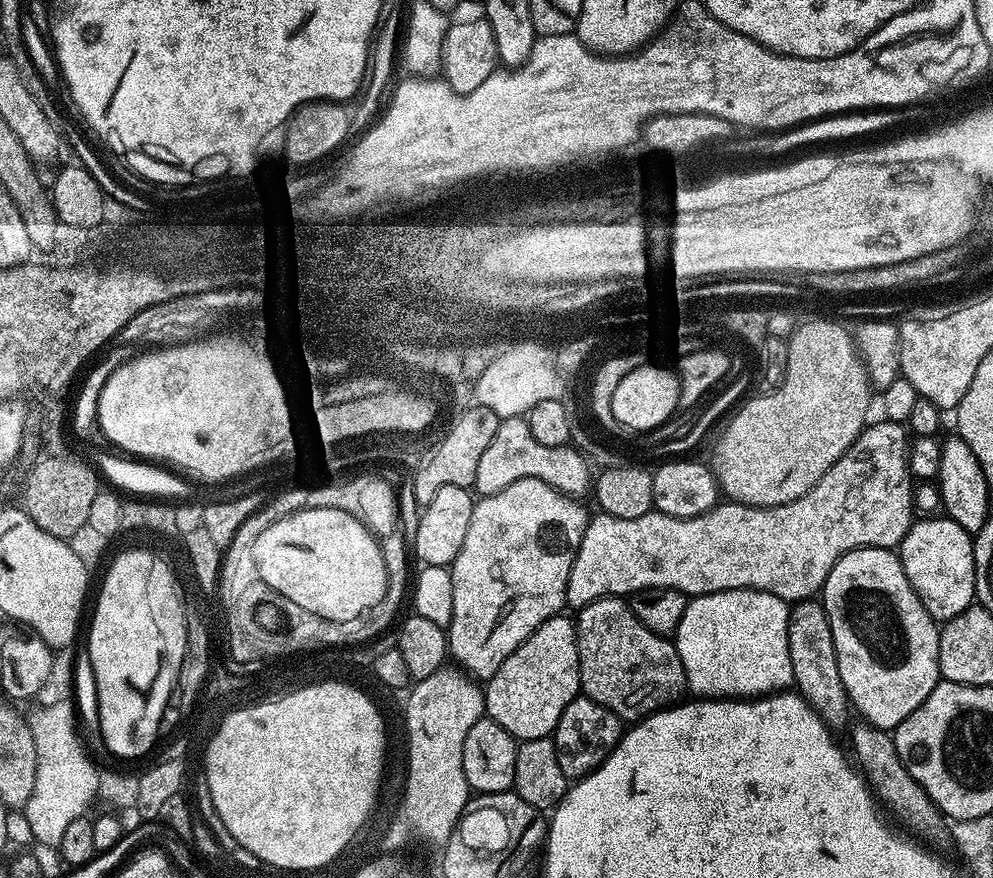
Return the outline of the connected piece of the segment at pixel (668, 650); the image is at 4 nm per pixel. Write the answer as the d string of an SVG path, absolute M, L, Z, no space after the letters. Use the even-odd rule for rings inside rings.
M604 596L579 609L575 617L576 645L580 655L580 686L583 695L606 706L624 722L639 722L651 712L659 712L679 701L688 688L688 679L678 658L675 643L667 636L646 630L632 613L629 601L619 596Z

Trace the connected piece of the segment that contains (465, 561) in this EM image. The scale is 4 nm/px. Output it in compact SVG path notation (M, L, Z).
M522 478L518 482L503 488L498 494L480 496L473 503L472 513L470 514L470 527L466 529L466 539L462 541L462 550L458 550L458 558L454 558L454 562L450 565L452 581L454 582L454 614L446 629L451 659L453 661L456 659L461 664L457 665L469 677L480 682L489 680L498 670L498 666L502 666L502 662L506 662L506 658L510 658L510 654L514 654L514 650L518 650L518 646L522 646L522 642L526 642L526 638L530 638L530 634L534 634L534 630L538 630L538 626L542 626L542 622L546 622L552 616L561 615L565 611L568 575L574 566L578 546L582 542L584 531L590 519L590 512L587 512L580 504L583 503L579 499L562 495L558 490L554 490L538 478Z

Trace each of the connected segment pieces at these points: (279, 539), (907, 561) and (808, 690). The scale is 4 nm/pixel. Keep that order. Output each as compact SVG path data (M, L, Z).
M304 506L299 512L292 512L262 530L260 544L256 544L256 556L260 556L260 572L264 572L264 576L268 576L268 580L280 588L280 592L288 592L296 604L304 604L304 608L312 608L312 612L324 612L324 616L329 618L340 616L343 625L344 616L353 620L370 612L375 604L382 602L388 589L388 575L380 553L380 543L365 524L346 514L346 510Z
M947 518L917 519L904 541L900 543L898 555L906 570L906 578L910 578L910 586L914 586L918 598L922 598L922 606L926 606L926 610L938 622L962 614L962 610L969 608L976 600L976 563L972 549L973 543L973 533L962 530L958 522Z
M815 599L802 600L791 609L788 618L788 645L795 691L815 709L829 728L843 729L849 723L850 701L842 686L842 674L838 674L838 654L834 650L834 638L823 603Z

